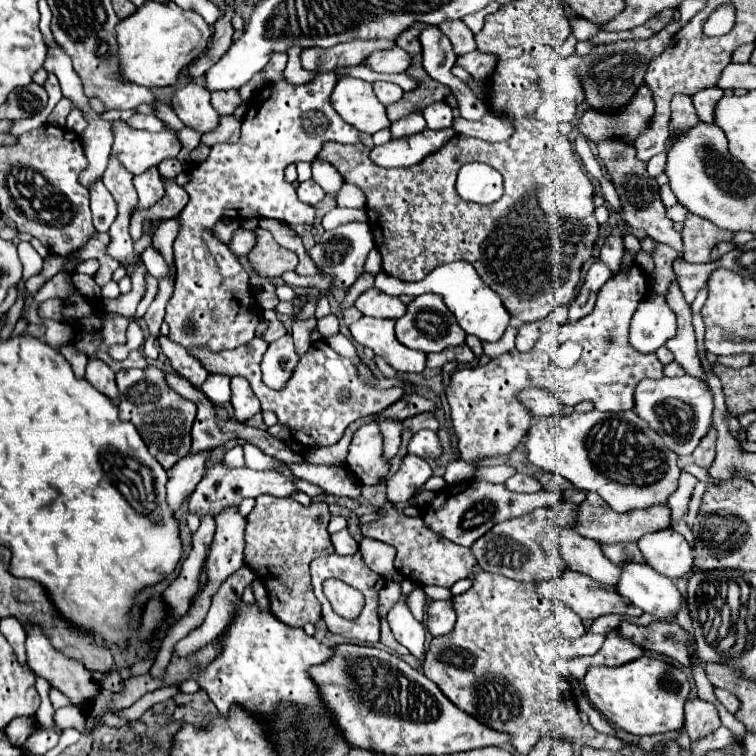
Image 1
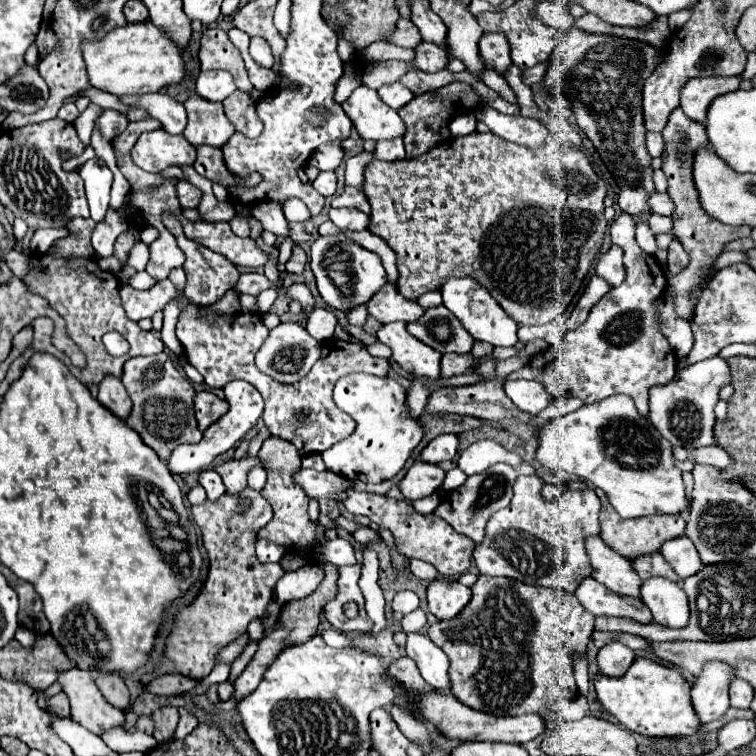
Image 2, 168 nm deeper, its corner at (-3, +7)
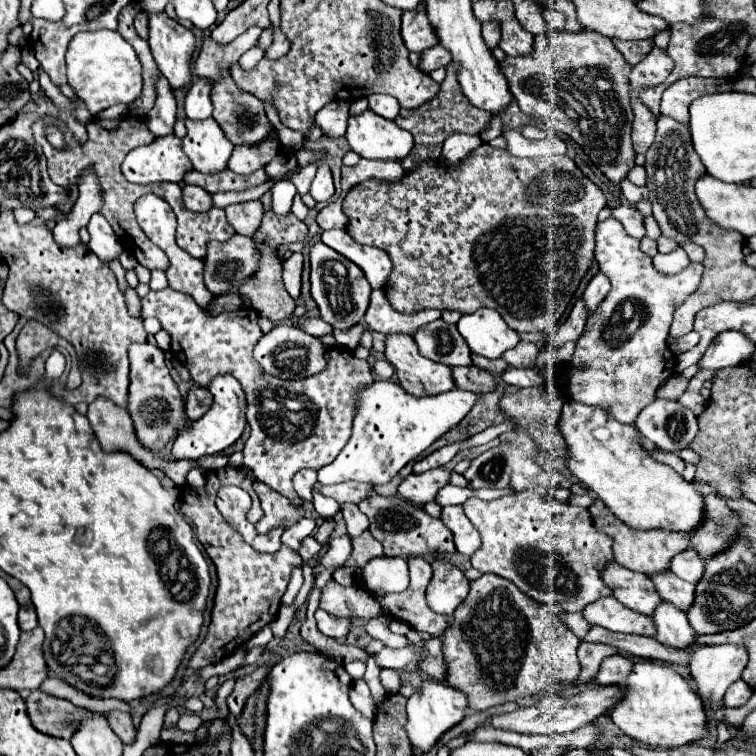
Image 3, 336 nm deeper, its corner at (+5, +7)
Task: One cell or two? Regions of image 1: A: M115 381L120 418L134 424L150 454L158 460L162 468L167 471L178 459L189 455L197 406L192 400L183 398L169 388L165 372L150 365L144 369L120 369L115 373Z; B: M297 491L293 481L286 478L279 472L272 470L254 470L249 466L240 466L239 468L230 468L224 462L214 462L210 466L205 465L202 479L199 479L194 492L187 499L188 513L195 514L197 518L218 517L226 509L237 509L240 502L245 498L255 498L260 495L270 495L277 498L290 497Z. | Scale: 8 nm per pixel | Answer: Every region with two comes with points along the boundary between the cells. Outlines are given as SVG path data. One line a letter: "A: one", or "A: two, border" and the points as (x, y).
A: one
B: one

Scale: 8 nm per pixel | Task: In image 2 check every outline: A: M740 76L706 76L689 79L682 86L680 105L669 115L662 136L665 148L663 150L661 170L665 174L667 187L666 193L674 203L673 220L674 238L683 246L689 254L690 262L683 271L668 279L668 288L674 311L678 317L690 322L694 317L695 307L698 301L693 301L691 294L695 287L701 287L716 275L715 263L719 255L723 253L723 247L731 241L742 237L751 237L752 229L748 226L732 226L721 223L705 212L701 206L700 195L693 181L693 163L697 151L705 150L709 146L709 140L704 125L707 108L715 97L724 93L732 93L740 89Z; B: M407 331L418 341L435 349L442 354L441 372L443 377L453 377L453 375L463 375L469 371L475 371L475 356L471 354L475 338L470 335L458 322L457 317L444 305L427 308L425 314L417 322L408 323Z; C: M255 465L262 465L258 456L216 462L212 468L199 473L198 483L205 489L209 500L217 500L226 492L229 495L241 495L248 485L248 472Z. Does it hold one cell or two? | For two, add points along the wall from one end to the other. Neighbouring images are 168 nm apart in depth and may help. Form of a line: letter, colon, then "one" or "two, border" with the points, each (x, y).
A: two, border (678, 107), (692, 120), (701, 124)
B: two, border (470, 352), (456, 353), (442, 354)
C: two, border (213, 467), (221, 478), (226, 491)

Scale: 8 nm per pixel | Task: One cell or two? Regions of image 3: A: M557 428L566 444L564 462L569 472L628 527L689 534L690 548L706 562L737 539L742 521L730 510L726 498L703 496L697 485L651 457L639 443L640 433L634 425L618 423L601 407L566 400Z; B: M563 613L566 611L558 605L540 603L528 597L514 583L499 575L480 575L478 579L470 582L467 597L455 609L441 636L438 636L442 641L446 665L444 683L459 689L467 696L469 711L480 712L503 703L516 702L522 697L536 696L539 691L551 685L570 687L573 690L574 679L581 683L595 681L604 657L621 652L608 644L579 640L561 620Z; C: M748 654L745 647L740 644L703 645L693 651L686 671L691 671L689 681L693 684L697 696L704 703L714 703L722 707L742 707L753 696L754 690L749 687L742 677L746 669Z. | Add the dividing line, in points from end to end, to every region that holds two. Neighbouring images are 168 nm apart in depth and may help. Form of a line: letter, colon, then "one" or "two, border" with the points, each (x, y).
A: two, border (704, 496), (703, 519), (689, 534)
B: two, border (580, 640), (576, 649), (576, 657), (581, 667), (580, 672), (576, 676), (577, 678)
C: two, border (740, 679), (738, 678), (733, 681), (727, 687), (722, 696), (722, 704)

